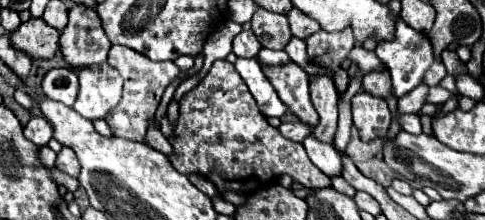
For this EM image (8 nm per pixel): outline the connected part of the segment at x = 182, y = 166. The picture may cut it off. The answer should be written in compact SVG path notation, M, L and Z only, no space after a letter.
M215 61L209 73L201 79L201 83L181 97L179 119L173 123L173 137L169 139L169 143L173 145L173 155L169 155L171 165L183 175L191 175L191 173L203 175L215 185L219 195L223 195L225 191L235 191L241 195L253 193L255 189L271 185L273 179L285 173L291 175L301 185L307 185L313 189L331 185L331 179L325 173L317 171L317 167L313 167L311 159L305 153L303 143L285 139L279 133L279 129L267 123L267 117L261 115L257 101L253 99L245 81L241 79L241 75L235 71L235 67L229 61Z

